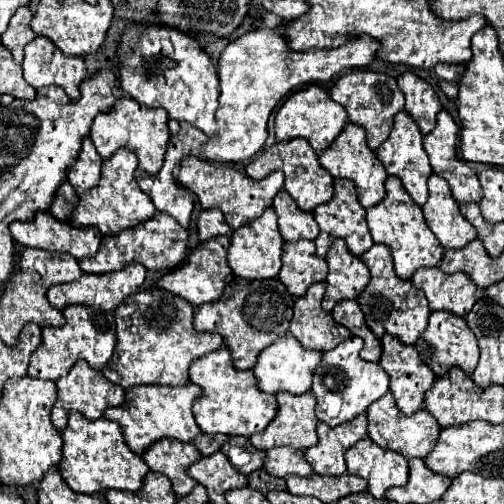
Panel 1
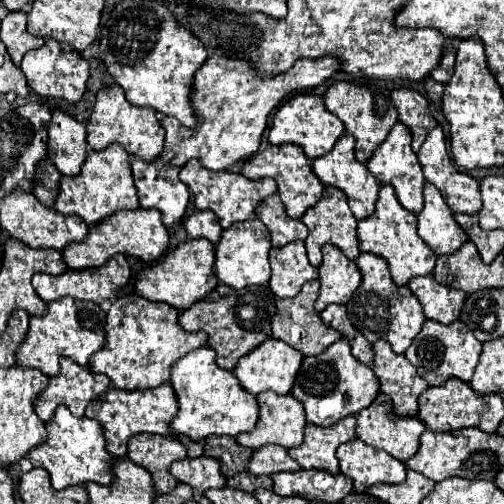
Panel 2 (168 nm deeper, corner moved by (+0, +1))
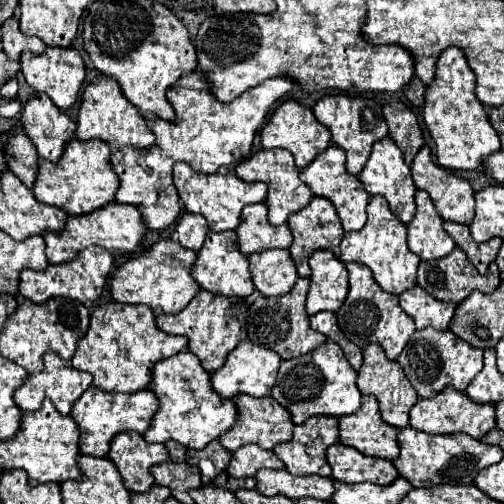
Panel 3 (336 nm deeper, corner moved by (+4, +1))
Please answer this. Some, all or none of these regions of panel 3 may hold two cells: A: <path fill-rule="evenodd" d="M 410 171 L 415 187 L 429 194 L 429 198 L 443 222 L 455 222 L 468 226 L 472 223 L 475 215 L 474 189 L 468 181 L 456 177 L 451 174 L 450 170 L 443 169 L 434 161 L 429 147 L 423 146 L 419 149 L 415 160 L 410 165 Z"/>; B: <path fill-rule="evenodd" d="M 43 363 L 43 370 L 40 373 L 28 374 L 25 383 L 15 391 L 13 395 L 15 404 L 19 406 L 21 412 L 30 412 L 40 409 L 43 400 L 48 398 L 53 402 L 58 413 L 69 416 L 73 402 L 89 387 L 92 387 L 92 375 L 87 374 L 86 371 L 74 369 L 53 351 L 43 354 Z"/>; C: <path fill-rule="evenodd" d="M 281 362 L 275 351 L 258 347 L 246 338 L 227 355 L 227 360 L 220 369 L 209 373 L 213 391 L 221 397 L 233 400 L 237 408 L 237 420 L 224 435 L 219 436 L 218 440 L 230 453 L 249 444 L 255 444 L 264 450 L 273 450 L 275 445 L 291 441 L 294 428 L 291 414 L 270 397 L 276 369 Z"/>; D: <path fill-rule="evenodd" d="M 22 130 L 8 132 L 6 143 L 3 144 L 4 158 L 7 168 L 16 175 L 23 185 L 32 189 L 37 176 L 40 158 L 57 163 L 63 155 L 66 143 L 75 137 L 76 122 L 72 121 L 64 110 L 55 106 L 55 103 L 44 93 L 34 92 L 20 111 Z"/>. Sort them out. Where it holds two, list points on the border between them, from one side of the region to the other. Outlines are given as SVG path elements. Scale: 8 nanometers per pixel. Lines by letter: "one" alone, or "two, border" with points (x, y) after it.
A: one
B: one
C: two, border (269, 396), (255, 397), (239, 393), (233, 399)
D: two, border (23, 129), (32, 143), (40, 157)

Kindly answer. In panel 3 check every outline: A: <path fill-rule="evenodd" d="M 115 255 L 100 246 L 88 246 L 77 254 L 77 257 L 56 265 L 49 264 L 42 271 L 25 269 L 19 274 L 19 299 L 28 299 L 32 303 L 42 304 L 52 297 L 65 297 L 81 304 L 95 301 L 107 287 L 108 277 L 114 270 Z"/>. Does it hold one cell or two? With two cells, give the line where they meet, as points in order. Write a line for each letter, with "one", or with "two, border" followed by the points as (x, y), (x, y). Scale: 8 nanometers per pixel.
A: one

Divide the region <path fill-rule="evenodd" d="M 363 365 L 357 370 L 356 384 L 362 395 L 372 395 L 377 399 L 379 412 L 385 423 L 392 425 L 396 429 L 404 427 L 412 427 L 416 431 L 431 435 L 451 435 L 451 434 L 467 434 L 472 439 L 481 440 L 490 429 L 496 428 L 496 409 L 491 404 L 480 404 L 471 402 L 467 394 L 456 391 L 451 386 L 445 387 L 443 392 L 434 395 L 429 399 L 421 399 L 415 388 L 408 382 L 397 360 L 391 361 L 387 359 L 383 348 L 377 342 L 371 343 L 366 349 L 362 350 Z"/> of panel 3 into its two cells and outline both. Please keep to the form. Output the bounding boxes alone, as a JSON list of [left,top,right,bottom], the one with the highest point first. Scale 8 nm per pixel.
[[356,342,420,429],[409,386,496,440]]

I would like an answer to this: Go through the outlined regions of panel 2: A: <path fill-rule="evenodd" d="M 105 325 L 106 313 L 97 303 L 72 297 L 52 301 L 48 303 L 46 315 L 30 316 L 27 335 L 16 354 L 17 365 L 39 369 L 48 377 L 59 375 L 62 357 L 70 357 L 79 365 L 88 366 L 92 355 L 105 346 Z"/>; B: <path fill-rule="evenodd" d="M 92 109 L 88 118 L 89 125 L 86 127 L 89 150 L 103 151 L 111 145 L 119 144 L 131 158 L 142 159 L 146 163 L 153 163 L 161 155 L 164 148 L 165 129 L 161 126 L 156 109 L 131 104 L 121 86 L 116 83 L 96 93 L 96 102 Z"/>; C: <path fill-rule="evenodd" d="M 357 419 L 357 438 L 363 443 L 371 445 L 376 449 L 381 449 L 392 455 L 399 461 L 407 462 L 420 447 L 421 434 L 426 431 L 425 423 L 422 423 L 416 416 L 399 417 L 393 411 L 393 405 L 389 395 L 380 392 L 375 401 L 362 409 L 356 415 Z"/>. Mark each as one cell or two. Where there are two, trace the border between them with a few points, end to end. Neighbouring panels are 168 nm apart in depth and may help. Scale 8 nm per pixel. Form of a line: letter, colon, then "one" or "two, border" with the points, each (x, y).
A: one
B: one
C: one

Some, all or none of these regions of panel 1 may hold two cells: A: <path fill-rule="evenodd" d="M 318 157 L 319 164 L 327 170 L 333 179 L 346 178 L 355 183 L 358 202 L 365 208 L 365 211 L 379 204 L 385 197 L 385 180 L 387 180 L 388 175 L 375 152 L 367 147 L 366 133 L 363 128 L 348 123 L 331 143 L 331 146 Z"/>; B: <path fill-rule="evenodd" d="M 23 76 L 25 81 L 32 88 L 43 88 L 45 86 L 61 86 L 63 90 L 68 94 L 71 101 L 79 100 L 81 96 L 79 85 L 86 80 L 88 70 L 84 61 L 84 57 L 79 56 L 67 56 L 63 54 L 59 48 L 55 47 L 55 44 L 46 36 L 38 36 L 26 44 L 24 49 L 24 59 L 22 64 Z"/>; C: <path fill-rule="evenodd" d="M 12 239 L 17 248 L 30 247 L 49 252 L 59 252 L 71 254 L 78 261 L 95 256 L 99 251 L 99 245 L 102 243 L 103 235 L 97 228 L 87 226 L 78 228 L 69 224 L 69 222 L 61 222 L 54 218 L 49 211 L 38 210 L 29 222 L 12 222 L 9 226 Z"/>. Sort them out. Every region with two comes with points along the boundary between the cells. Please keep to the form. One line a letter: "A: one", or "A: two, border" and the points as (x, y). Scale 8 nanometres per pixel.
A: one
B: one
C: one

